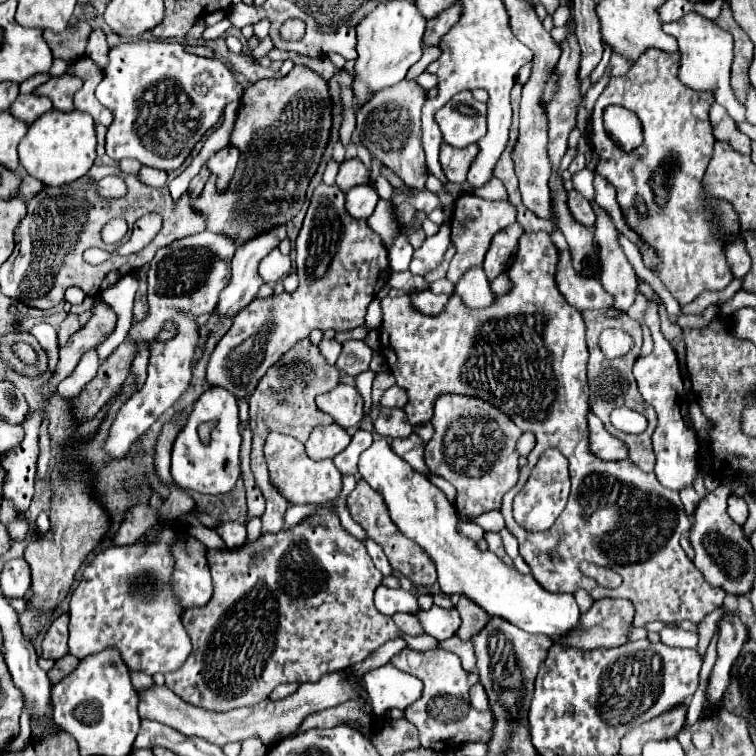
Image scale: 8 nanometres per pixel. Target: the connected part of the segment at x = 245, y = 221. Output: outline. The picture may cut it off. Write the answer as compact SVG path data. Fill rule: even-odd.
M294 66L288 76L282 78L264 78L252 84L242 100L234 120L234 128L230 134L230 144L240 150L238 168L230 186L224 192L216 192L216 178L208 178L202 194L194 200L194 210L206 216L206 230L214 234L226 234L226 238L234 238L234 242L244 244L276 226L288 224L304 206L306 188L312 176L318 170L324 148L330 140L332 130L332 106L330 106L328 82L310 72L304 66Z

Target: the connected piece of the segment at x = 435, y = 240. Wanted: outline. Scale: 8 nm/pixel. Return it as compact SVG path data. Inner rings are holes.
M443 223L436 236L426 238L422 248L418 248L414 252L414 256L412 256L412 262L410 262L410 272L412 274L426 276L430 270L440 266L440 262L444 258L444 252L446 252L446 248L450 244L450 233L449 226Z

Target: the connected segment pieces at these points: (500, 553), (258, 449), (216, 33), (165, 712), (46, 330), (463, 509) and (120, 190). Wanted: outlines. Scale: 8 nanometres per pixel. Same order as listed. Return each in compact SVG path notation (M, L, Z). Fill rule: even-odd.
M486 532L484 538L488 544L488 550L496 554L500 559L506 556L502 540L499 533Z
M310 340L298 342L278 364L274 364L266 378L258 382L256 392L250 398L250 430L252 430L252 472L256 478L256 484L260 486L264 498L266 498L266 512L262 514L262 534L266 532L280 532L284 526L284 514L290 502L276 490L276 486L268 478L266 462L262 462L262 446L268 436L268 432L280 432L294 436L300 442L306 442L314 426L328 426L334 420L320 412L316 408L314 398L318 394L330 392L338 384L338 370L336 366L330 366L316 346L310 344Z
M226 16L226 18L224 18L224 20L220 20L218 24L214 24L214 26L206 28L206 30L204 30L204 34L202 34L202 38L204 38L204 40L216 40L216 38L224 36L224 32L226 32L230 26L232 26L232 24L230 24L230 20L228 20L228 16Z
M336 672L336 674L324 674L318 682L312 684L302 684L296 694L284 698L284 700L262 700L254 706L248 708L234 708L228 712L212 712L212 710L202 710L196 706L190 706L182 698L178 698L170 688L166 686L150 686L150 690L140 690L138 692L138 714L140 718L150 718L162 724L172 726L184 736L198 736L204 738L210 744L224 746L228 742L242 742L252 736L258 736L266 746L276 742L278 738L294 734L298 726L304 722L308 714L338 706L346 700L352 700L360 690L360 680L346 680L346 672Z
M41 322L36 324L30 333L37 339L41 347L48 356L48 368L50 372L54 372L59 360L59 348L57 345L57 332L48 323Z
M442 394L442 398L434 404L434 416L430 422L434 426L434 436L424 448L424 462L432 474L446 478L456 488L454 508L458 518L472 520L488 510L498 510L502 496L518 482L520 454L516 452L516 442L522 436L522 430L496 406L490 406L480 398L466 398L462 394Z
M106 176L98 182L98 196L106 199L121 198L127 193L124 179L120 176Z

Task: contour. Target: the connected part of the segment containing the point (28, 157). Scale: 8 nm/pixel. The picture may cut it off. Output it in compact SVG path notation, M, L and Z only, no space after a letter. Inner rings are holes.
M50 110L42 114L30 128L28 134L22 138L20 146L20 164L26 174L38 178L46 186L62 186L82 178L96 160L96 134L94 122L90 114L72 110L72 112L58 112Z

